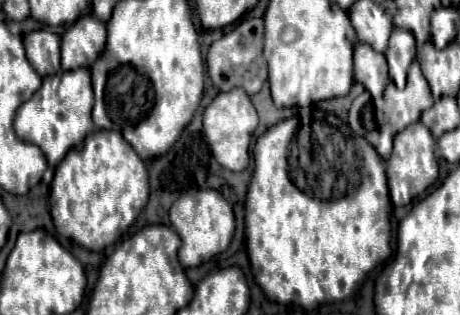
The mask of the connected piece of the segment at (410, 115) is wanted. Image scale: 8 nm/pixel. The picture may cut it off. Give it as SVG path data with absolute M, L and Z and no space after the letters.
M416 58L409 66L408 75L405 77L405 87L397 87L395 81L389 77L383 94L383 100L384 122L379 125L379 131L377 131L377 153L385 159L385 155L389 155L389 151L391 151L393 137L395 137L399 131L403 131L409 123L419 121L421 113L433 105L433 95L431 95L431 91L429 91L429 83L427 83L427 79L421 75L421 67L419 67Z

